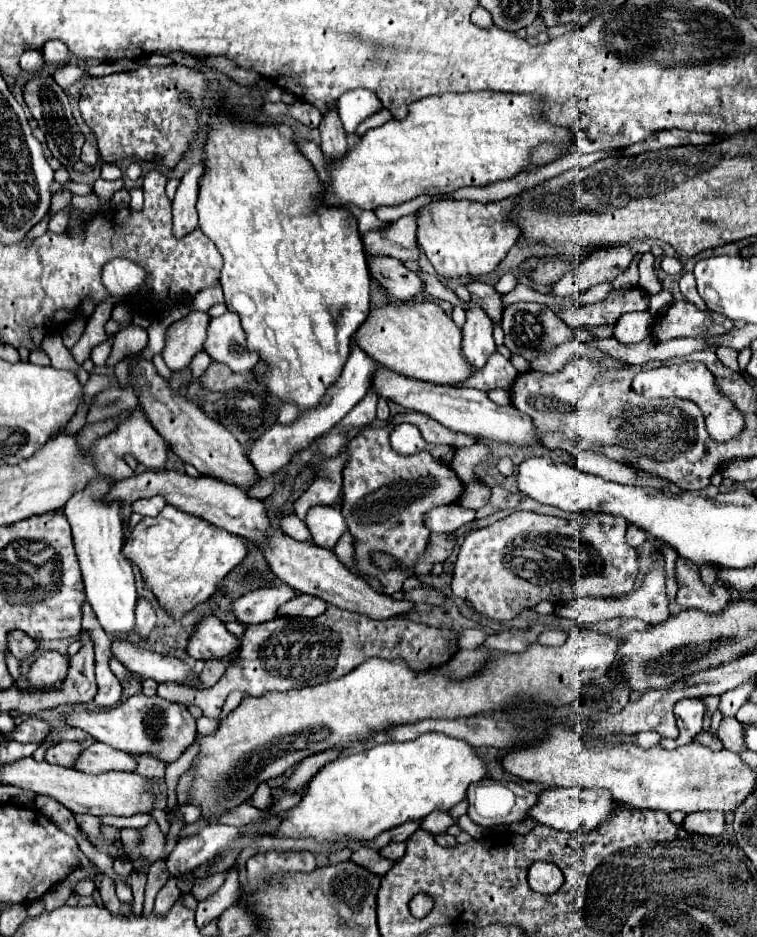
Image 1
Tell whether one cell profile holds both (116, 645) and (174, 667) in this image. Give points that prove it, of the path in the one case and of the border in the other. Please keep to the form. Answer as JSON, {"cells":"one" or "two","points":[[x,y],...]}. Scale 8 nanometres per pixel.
{"cells":"one","points":[[144,660]]}

